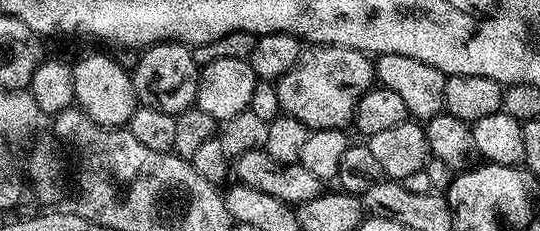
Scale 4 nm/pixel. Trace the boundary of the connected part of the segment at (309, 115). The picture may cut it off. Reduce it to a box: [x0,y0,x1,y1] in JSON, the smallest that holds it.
[275,43,376,130]

